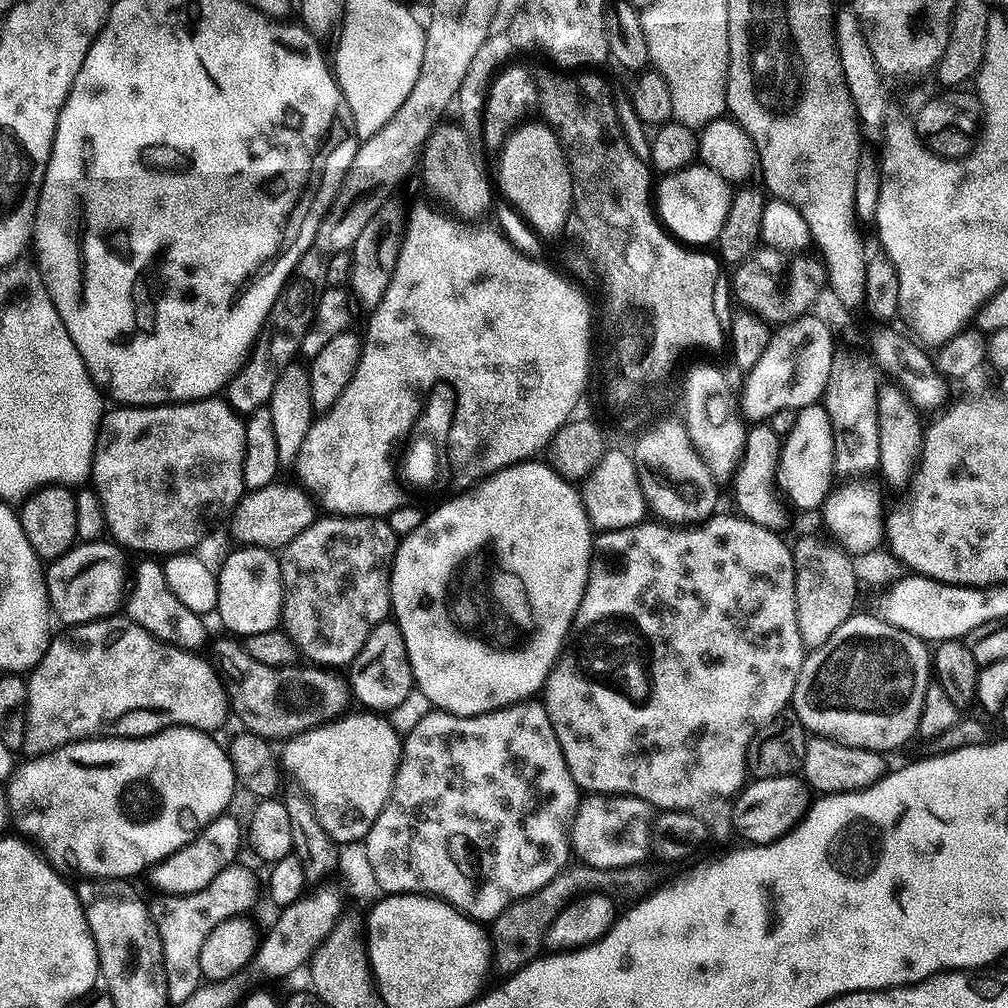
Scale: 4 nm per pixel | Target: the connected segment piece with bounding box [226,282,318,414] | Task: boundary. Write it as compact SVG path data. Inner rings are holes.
M295 282L289 283L281 292L270 314L266 314L266 322L257 334L247 360L227 386L226 399L233 412L251 414L267 405L274 394L274 386L278 386L278 378L282 378L287 368L293 367L295 360L292 359L300 356L302 338L312 329L312 319L316 317L314 301L317 296L317 289Z

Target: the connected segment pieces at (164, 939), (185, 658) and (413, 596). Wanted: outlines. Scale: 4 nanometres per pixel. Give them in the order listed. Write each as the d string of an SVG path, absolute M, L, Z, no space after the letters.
M237 862L230 865L226 870L222 870L206 886L197 892L182 894L181 896L170 896L167 894L156 894L152 902L147 905L148 913L152 916L152 922L156 927L158 938L161 942L162 954L164 955L164 978L168 988L168 998L173 1005L178 1006L194 994L194 990L202 983L200 967L198 966L198 954L202 954L202 944L215 928L228 923L230 920L243 917L252 908L252 902L256 898L256 878L248 868L243 868L243 863Z
M119 615L110 616L106 620L74 624L60 631L64 632L58 633L57 636L55 633L49 639L46 654L42 654L42 658L38 661L35 668L31 669L26 676L28 681L28 722L26 726L26 742L22 749L25 757L46 756L67 744L75 743L76 740L99 737L101 734L107 733L104 732L107 728L114 727L120 719L120 724L124 728L136 728L141 724L144 727L141 729L147 730L149 733L158 732L161 728L179 726L182 728L196 728L200 732L207 732L209 734L215 733L217 731L215 728L222 727L227 722L228 716L230 720L230 705L228 695L224 689L224 683L220 680L220 675L216 673L211 663L205 657L203 660L200 654L188 652L184 648L176 648L173 644L168 644L156 636L151 636L146 630L142 630L142 626L138 626L127 618L121 618Z
M533 458L522 464L512 464L500 472L479 481L474 488L453 495L452 500L440 504L409 536L403 537L396 545L396 556L392 560L392 611L394 623L400 627L400 633L410 658L415 691L430 698L433 709L449 712L455 716L482 716L499 708L509 708L512 704L523 704L533 699L543 689L552 673L556 661L566 647L566 641L572 631L572 620L582 602L582 594L588 585L588 567L592 564L592 545L594 529L588 520L584 503L575 483L563 480L551 463L539 464Z

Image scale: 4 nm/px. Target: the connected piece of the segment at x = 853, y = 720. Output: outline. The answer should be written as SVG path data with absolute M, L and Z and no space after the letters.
M853 614L822 646L811 649L802 662L798 682L790 705L795 719L804 725L809 733L827 736L851 748L874 750L889 754L900 748L911 736L917 735L918 718L930 683L930 648L925 641L909 632L898 630L877 615Z

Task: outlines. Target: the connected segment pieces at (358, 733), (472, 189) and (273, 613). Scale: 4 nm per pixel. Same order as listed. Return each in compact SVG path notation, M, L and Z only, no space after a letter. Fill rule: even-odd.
M371 710L357 711L357 716L345 714L329 724L320 724L316 728L306 730L302 734L293 736L283 745L282 768L285 773L293 776L295 783L310 798L316 807L318 818L322 822L322 830L330 834L330 838L337 845L352 844L363 841L370 826L382 814L386 802L392 798L392 787L396 771L400 765L402 751L401 733L394 730L387 715L377 714Z
M441 123L430 134L424 144L422 153L422 172L424 168L424 184L440 200L445 200L457 217L480 218L492 204L492 188L480 169L478 154L472 143L466 138L459 123Z
M236 546L236 549L218 568L218 602L215 615L229 628L236 638L277 631L282 624L284 587L280 561L275 551L253 546Z

